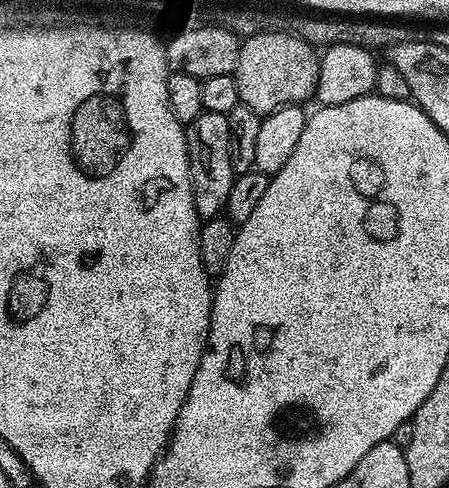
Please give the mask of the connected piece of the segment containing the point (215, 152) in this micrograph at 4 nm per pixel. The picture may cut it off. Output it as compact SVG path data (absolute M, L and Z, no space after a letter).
M202 112L196 120L188 123L185 139L189 153L189 178L193 182L193 199L197 215L202 220L216 218L225 210L227 196L231 196L231 184L235 177L229 151L229 115Z

